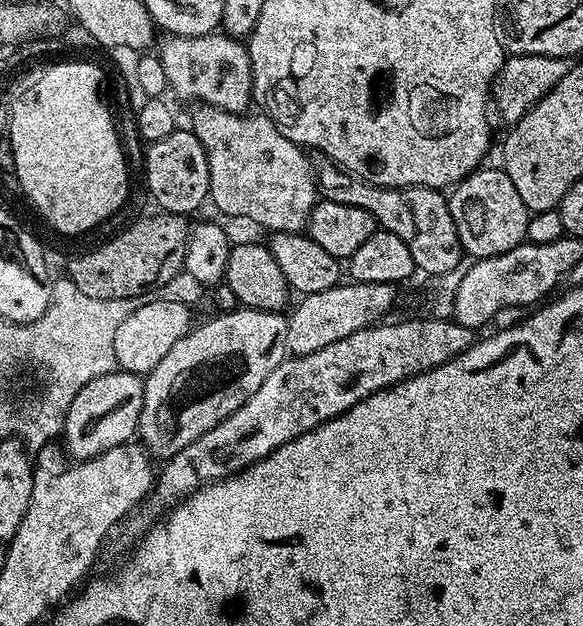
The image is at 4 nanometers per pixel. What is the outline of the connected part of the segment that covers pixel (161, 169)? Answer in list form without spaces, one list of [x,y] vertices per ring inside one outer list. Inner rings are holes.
[[[192,129],[172,131],[163,141],[155,141],[144,148],[145,151],[145,183],[149,186],[149,195],[158,203],[162,212],[170,215],[192,216],[192,211],[200,209],[209,199],[211,185],[211,169],[207,165],[207,153]]]

